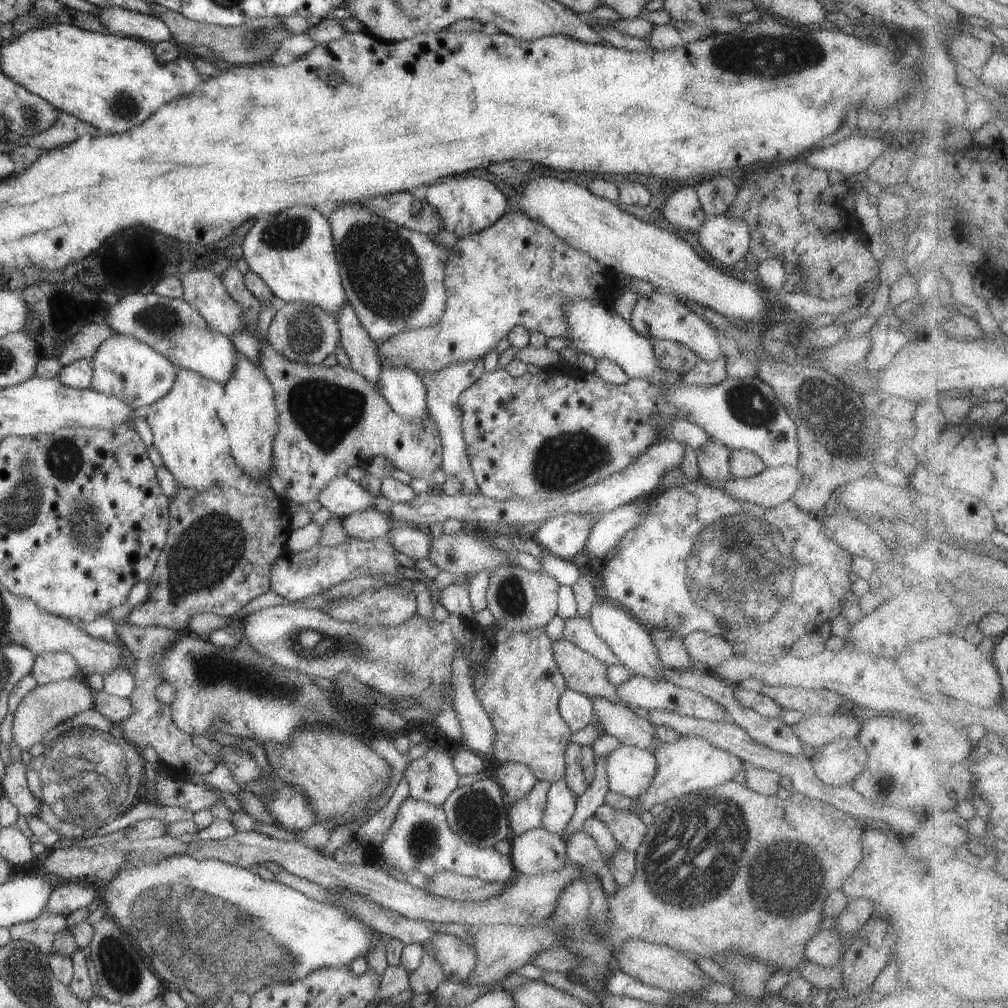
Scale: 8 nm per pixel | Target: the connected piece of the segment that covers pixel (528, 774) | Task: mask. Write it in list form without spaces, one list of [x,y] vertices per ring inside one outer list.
[[[514,761],[502,763],[496,770],[496,778],[502,785],[505,804],[508,808],[522,796],[528,796],[528,792],[537,781],[529,766]]]

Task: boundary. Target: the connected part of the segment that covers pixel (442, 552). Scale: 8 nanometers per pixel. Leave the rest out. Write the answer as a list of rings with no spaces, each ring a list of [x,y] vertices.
[[[468,530],[467,534],[460,534],[460,536],[440,535],[438,538],[432,538],[430,544],[430,556],[428,560],[434,564],[440,571],[446,571],[450,574],[472,574],[476,575],[478,572],[494,572],[500,566],[515,566],[514,552],[502,552],[498,550],[491,542],[492,533],[487,538],[476,538],[476,536]]]

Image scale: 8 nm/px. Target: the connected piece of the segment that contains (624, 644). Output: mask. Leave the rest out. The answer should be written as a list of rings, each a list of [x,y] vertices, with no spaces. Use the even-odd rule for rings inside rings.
[[[597,597],[590,610],[588,620],[590,620],[592,628],[596,630],[596,634],[612,648],[612,652],[626,668],[631,670],[632,674],[638,674],[638,676],[644,676],[650,680],[664,679],[667,668],[664,666],[664,662],[658,658],[658,652],[652,642],[649,629],[632,617],[628,611],[611,602],[607,597],[605,599]]]

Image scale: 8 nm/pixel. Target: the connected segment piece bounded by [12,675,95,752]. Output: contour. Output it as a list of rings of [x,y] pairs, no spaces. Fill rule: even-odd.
[[[79,676],[61,681],[54,681],[45,685],[38,685],[24,696],[18,705],[13,719],[13,741],[20,750],[30,750],[36,742],[41,742],[44,735],[54,726],[62,724],[64,720],[92,708],[94,704],[94,690],[87,684],[86,679]]]

